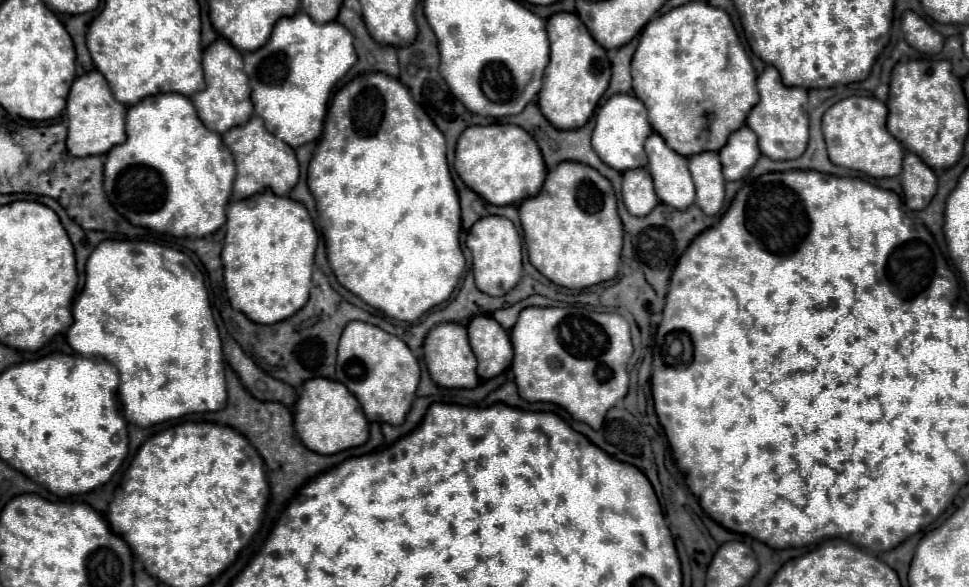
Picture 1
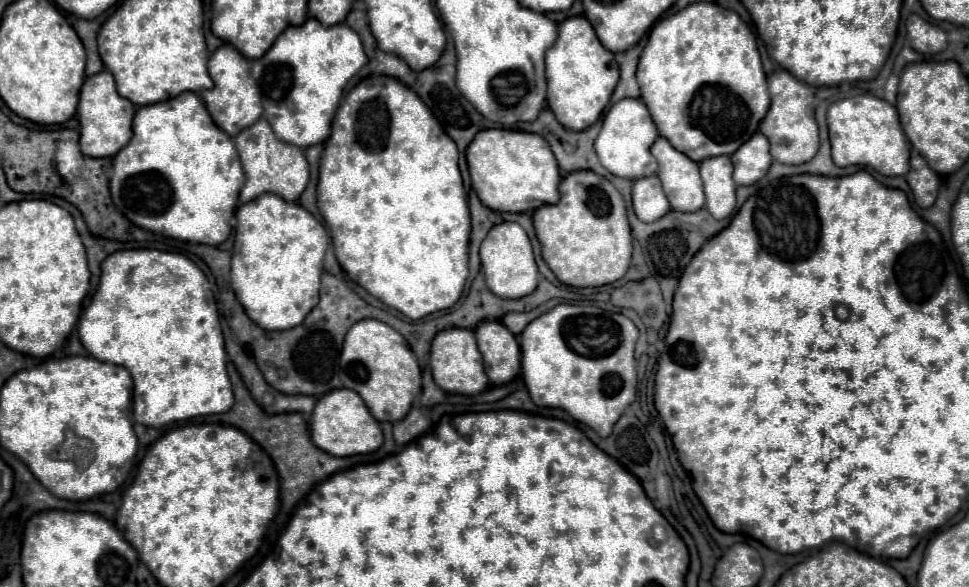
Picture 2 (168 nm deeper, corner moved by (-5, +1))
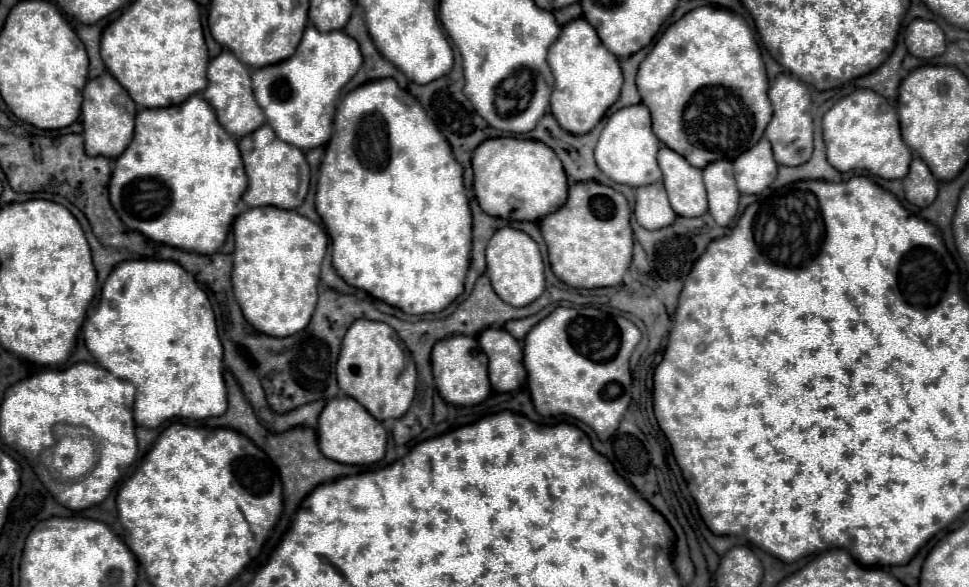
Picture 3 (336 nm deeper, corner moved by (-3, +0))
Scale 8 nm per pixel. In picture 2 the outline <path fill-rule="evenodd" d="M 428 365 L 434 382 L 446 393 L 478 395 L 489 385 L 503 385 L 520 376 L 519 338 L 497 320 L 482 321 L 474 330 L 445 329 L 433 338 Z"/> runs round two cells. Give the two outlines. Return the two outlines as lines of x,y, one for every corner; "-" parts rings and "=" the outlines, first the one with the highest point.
497,320
482,321
474,331
490,385
503,385
520,376
520,343
516,335
=
449,328
439,331
434,336
430,347
430,360
428,365
436,385
446,393
478,395
490,385
484,370
484,362
476,342
475,331
468,328

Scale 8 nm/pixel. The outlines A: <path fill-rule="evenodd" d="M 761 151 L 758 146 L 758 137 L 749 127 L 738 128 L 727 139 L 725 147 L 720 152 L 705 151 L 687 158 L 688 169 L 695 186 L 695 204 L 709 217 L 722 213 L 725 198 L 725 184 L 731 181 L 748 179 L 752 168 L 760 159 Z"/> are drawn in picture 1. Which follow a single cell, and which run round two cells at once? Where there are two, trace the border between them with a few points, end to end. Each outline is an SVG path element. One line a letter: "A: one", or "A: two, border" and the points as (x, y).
A: two, border (719, 152), (718, 157), (722, 173), (727, 181)

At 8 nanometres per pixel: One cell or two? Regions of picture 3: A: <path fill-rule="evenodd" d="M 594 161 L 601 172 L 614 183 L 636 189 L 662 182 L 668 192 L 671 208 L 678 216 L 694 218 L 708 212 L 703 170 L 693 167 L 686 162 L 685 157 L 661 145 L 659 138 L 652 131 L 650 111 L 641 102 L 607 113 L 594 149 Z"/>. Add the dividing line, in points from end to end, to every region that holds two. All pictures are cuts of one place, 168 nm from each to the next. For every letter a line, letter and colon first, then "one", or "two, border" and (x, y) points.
A: two, border (661, 145), (658, 148), (656, 158), (661, 171), (662, 181)

